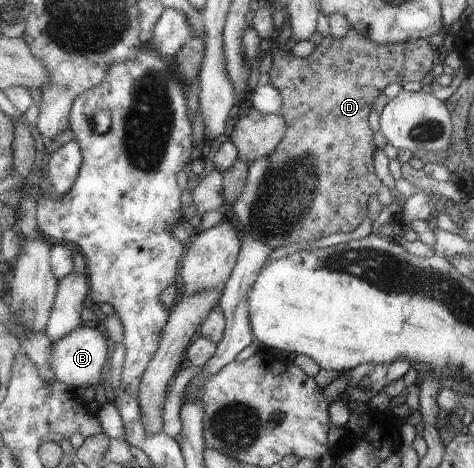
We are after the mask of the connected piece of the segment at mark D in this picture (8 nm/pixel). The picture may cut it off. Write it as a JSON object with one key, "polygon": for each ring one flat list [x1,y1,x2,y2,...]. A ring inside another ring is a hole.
{"polygon":[[349,28,345,36,341,38,333,38,331,36,323,38,321,42,315,46,313,53,307,57,301,58,295,56,291,50,283,50,277,48,273,52,272,67,268,72,269,84,279,90,282,96,282,105,280,106,280,115,287,120,287,136,283,138,277,146,275,152,269,156,269,172,259,188,259,196,255,200,253,206,253,214,251,214,251,232,265,242,273,251,275,248,287,246,291,243,309,242,309,240,317,240,323,236,329,236,334,232,349,233,358,226,365,226,365,222,369,222,369,210,373,210,373,198,377,198,377,194,381,194,381,190,385,190,385,178,381,178,381,174,377,174,377,130,373,130,373,106,377,106,377,102,381,102,381,94,385,94,385,89,393,83,411,82,413,80,423,80,427,74,433,74,433,67,438,63,443,63,445,50,440,47,436,40,414,40,413,46,389,46,388,44,380,44,373,42,367,35,361,34,355,28]]}

